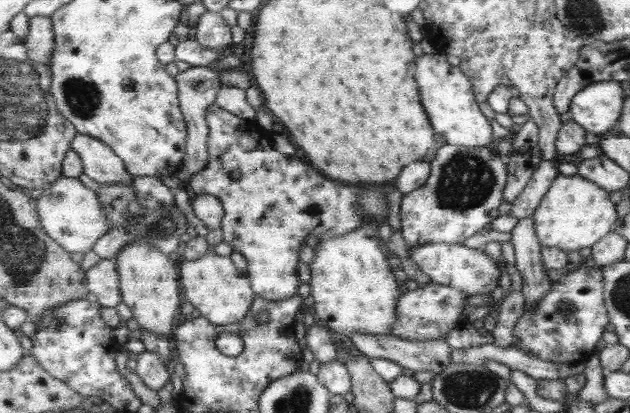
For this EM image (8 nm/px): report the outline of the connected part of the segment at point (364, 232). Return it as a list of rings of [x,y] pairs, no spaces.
[[[368,190],[362,193],[362,206],[364,212],[370,215],[370,223],[360,227],[358,231],[352,231],[348,235],[332,237],[332,239],[322,239],[316,248],[316,257],[311,265],[313,270],[313,279],[309,286],[315,298],[314,310],[317,317],[326,322],[326,327],[344,334],[345,336],[354,336],[357,334],[388,336],[395,335],[395,326],[400,322],[399,299],[403,297],[400,283],[396,279],[396,273],[392,271],[390,261],[380,249],[378,243],[379,229],[384,221],[388,222],[389,211],[387,208],[386,193],[379,190]]]

